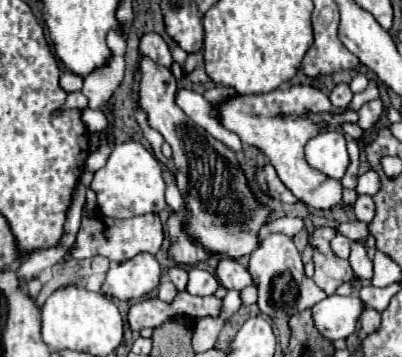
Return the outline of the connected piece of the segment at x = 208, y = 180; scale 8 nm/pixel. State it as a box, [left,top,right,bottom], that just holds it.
[138,57,272,267]

